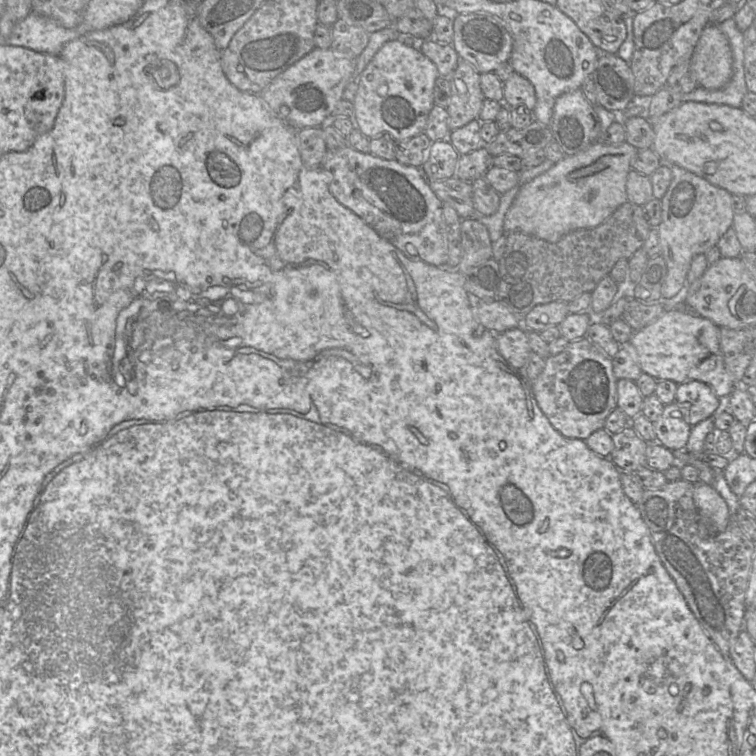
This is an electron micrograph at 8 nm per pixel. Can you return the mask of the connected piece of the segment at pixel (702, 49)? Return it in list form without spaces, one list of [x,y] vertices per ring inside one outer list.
[[[708,24],[702,31],[690,59],[689,72],[698,86],[716,90],[733,75],[733,55],[727,37],[718,25]]]

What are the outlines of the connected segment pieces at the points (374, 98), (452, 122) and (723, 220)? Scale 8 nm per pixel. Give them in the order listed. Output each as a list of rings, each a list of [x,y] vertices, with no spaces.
[[[398,40],[387,41],[359,76],[352,102],[356,128],[368,138],[388,134],[395,141],[424,133],[428,114],[435,105],[433,89],[438,77],[436,65],[420,50]]]
[[[459,57],[448,79],[451,96],[446,107],[447,124],[453,131],[478,119],[485,97],[480,87],[480,73],[465,59]]]
[[[670,165],[672,180],[661,199],[662,221],[658,226],[661,255],[668,273],[662,286],[662,299],[680,297],[687,286],[687,275],[693,258],[716,246],[732,227],[734,211],[732,194],[677,165]]]

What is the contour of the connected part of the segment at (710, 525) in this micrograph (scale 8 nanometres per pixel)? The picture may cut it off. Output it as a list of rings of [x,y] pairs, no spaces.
[[[697,481],[694,483],[693,499],[708,533],[717,535],[723,532],[730,521],[730,512],[720,494],[711,485]]]

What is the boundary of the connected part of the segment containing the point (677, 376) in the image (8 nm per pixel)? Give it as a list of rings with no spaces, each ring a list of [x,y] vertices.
[[[668,309],[659,318],[634,331],[629,343],[635,349],[639,365],[644,373],[657,381],[671,380],[677,384],[701,381],[709,385],[718,397],[729,396],[736,388],[736,383],[727,373],[720,350],[720,327],[711,320],[697,315],[692,310]]]

